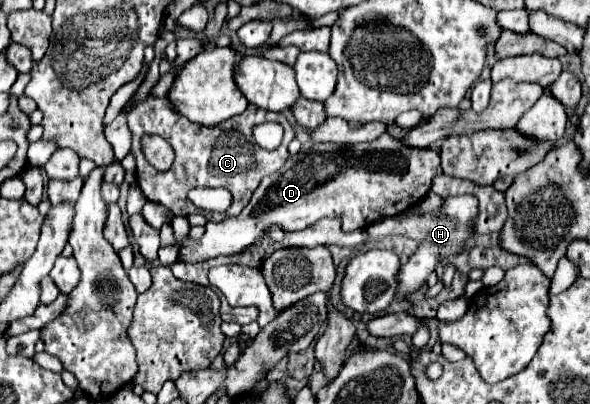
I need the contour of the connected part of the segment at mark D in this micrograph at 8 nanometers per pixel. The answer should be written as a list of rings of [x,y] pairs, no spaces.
[[[383,133],[373,143],[361,145],[337,145],[337,143],[307,143],[301,151],[285,161],[275,173],[267,175],[259,187],[255,189],[249,205],[235,217],[227,217],[223,221],[209,221],[207,231],[201,239],[185,237],[181,241],[175,239],[171,223],[161,227],[161,247],[179,245],[179,261],[183,263],[201,263],[219,255],[237,255],[247,247],[259,243],[271,227],[281,227],[283,231],[301,231],[323,217],[341,217],[343,231],[351,233],[355,229],[367,229],[375,221],[383,217],[397,217],[405,213],[413,205],[417,205],[431,189],[431,177],[441,175],[439,153],[429,147],[409,147],[401,143],[401,139]]]

